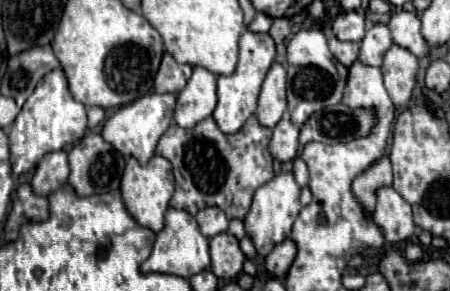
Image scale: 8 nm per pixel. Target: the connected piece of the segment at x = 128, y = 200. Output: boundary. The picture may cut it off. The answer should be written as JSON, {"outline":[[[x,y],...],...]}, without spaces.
{"outline":[[[153,156],[145,166],[141,166],[135,158],[127,160],[127,166],[121,178],[121,196],[123,196],[127,212],[141,226],[147,226],[153,232],[159,232],[163,228],[163,222],[165,222],[163,216],[173,196],[173,190],[175,190],[175,178],[171,172],[171,164],[163,156]]]}

